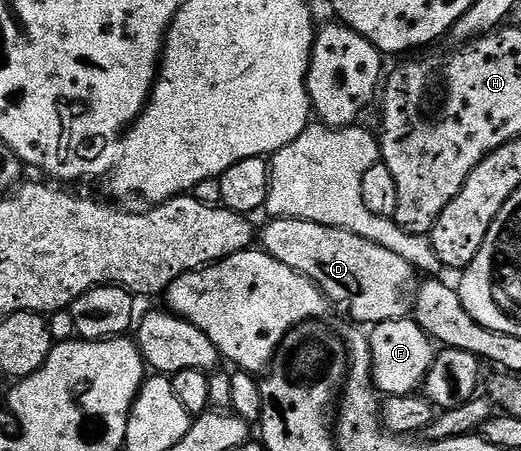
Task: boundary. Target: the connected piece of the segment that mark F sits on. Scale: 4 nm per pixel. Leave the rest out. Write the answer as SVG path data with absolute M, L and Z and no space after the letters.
M402 315L393 321L373 325L368 339L372 356L372 383L380 395L393 397L416 393L424 384L434 356L434 342L415 319Z

